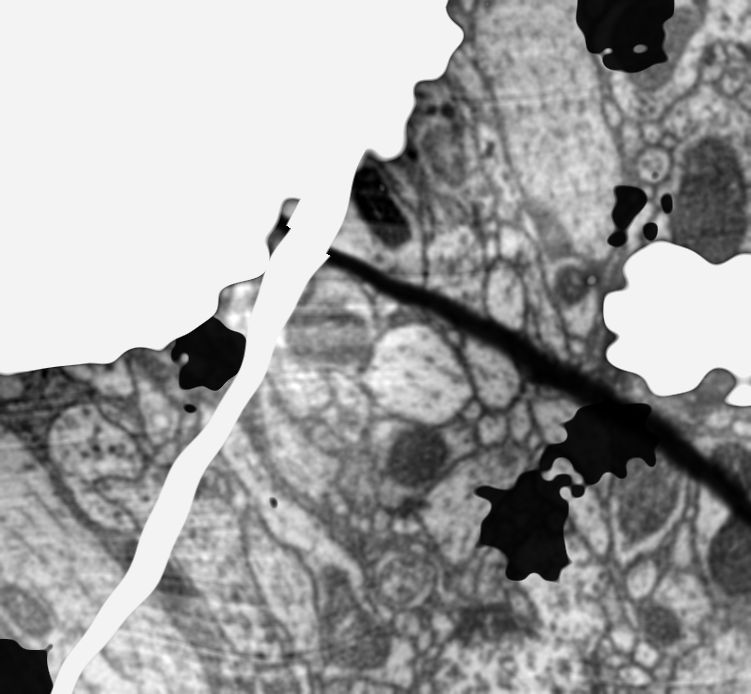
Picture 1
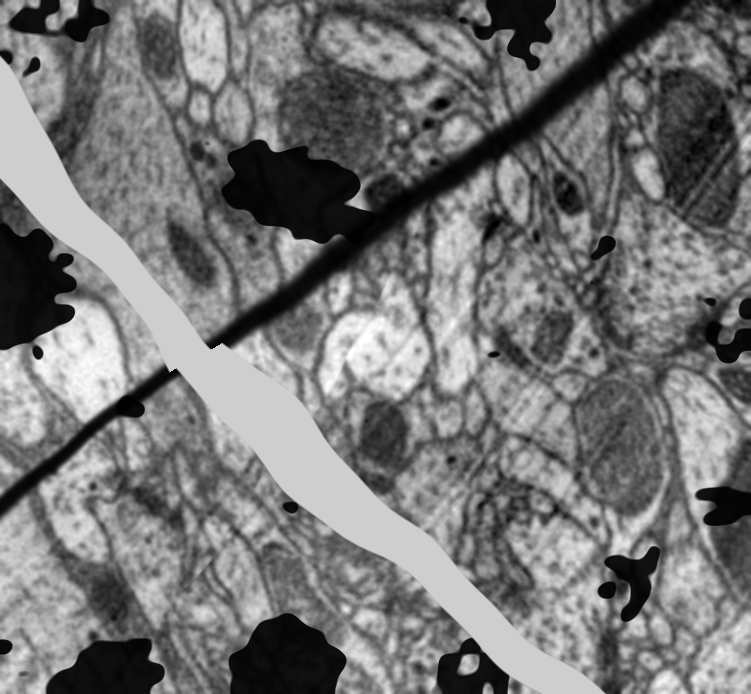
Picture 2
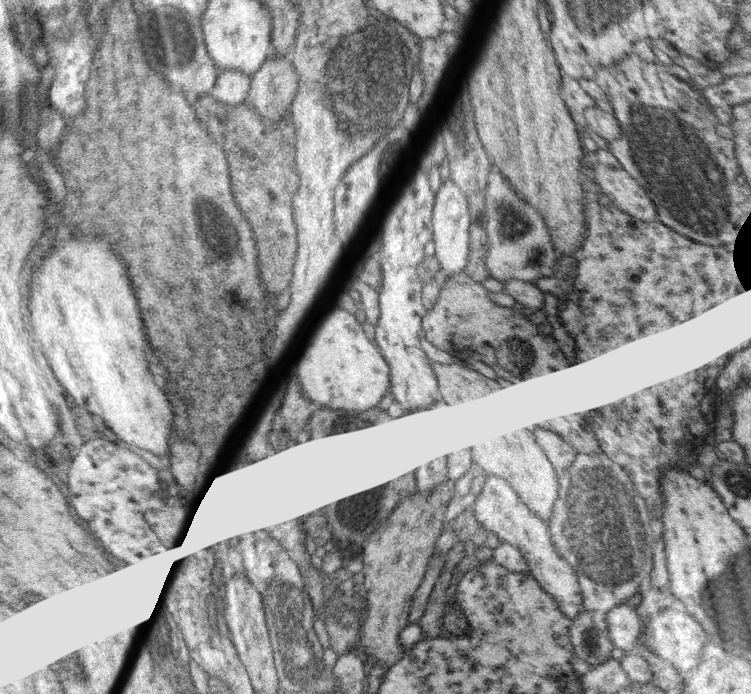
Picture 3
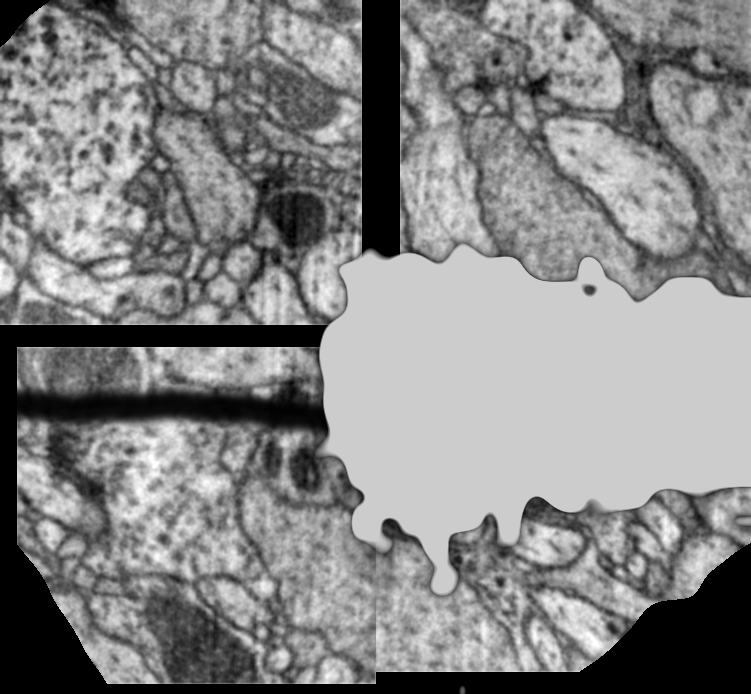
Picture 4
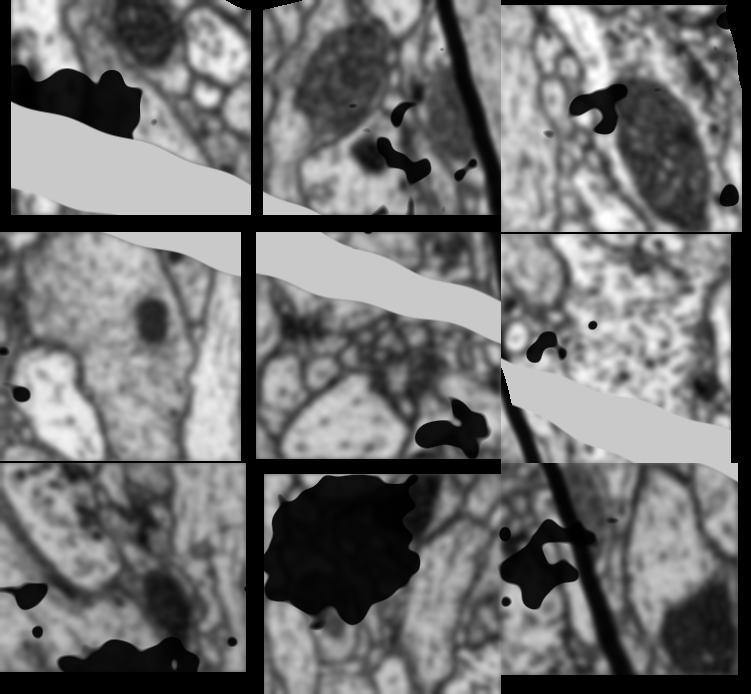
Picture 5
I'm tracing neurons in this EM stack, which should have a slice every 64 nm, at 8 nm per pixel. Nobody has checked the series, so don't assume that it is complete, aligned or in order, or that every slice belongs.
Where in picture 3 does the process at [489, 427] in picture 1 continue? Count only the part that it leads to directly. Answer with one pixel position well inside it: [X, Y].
[430, 472]

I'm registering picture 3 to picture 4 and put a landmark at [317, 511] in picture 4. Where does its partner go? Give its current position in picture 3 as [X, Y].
[509, 194]

